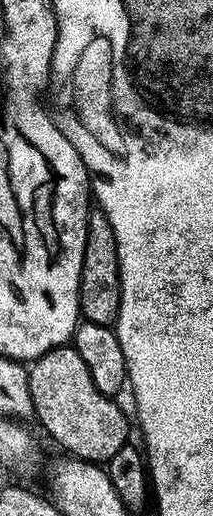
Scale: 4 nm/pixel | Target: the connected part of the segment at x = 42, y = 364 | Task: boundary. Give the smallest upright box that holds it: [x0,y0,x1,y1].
[28,345,131,465]

